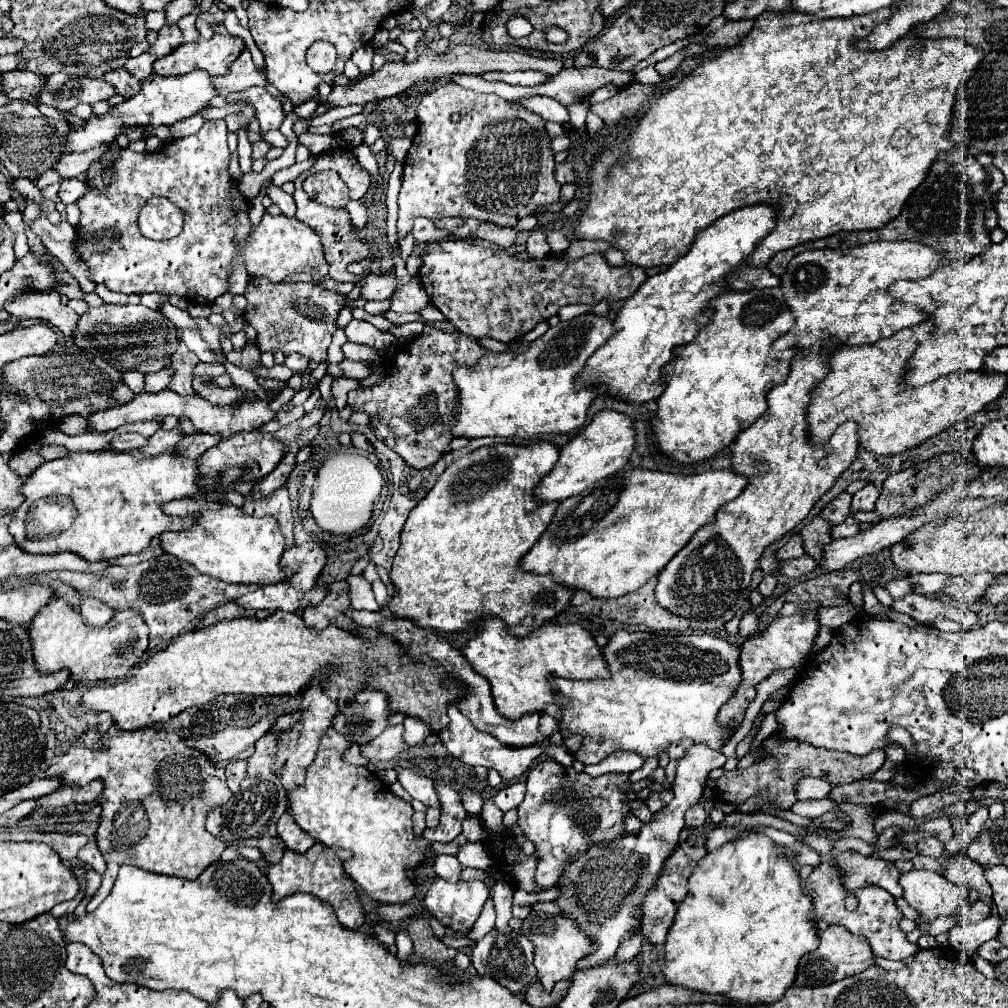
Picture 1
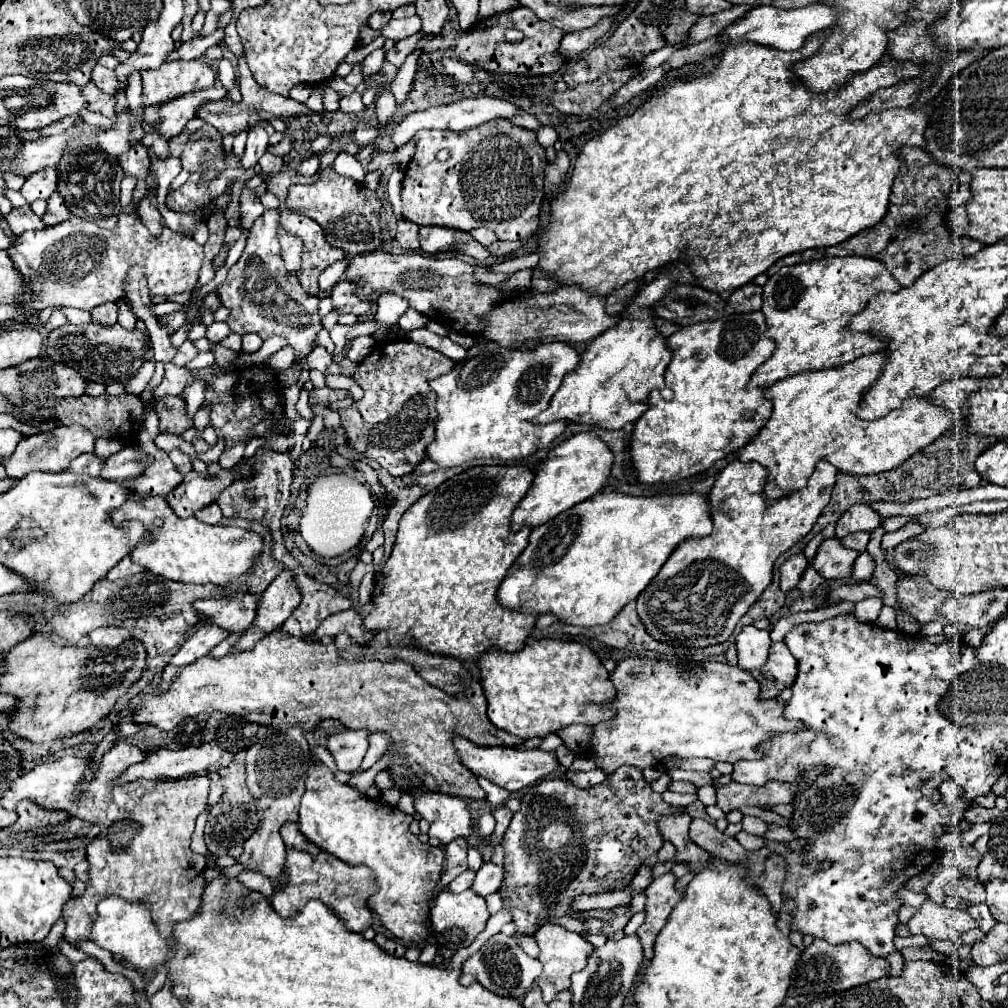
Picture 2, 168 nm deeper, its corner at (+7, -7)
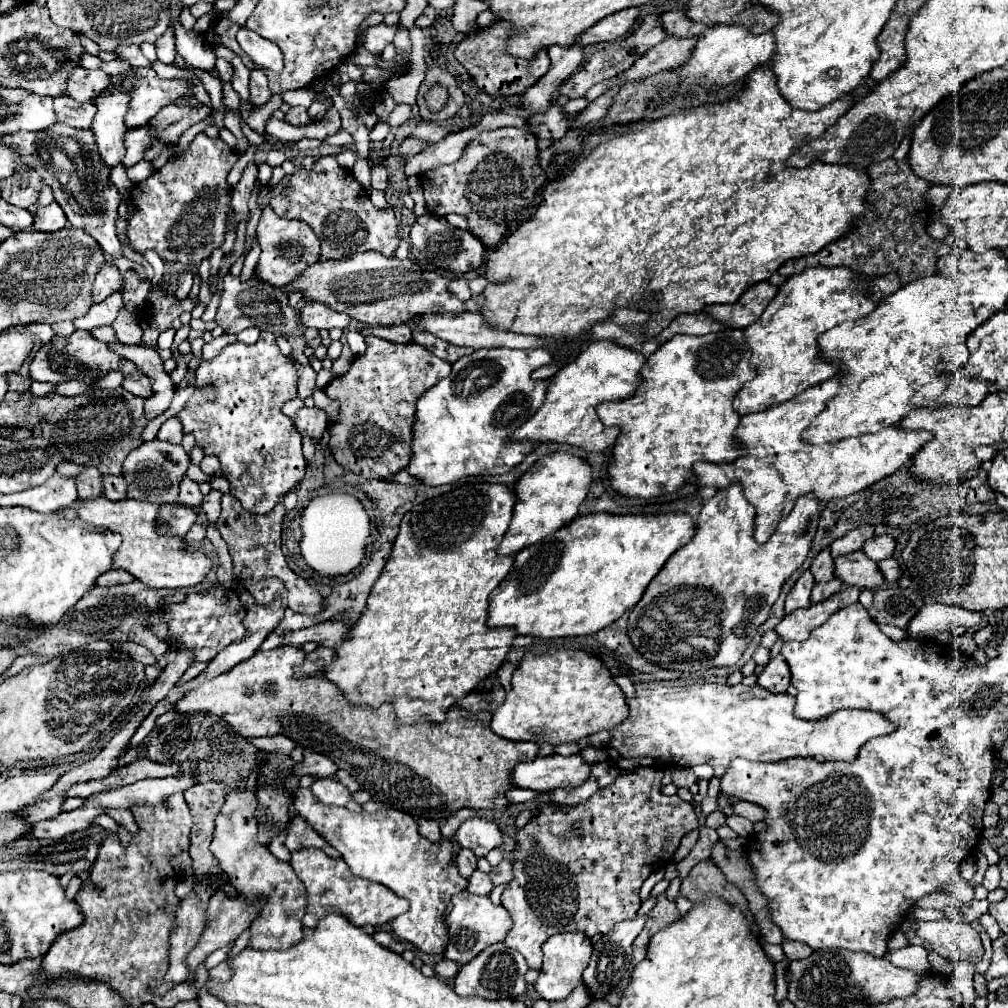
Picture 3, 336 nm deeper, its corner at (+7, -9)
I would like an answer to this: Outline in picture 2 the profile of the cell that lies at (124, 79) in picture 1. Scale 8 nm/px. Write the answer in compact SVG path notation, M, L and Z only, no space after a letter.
M89 82L83 90L83 98L87 100L87 108L91 112L101 112L103 116L115 120L115 98L111 94L103 94L101 90L97 90L97 86L93 82Z

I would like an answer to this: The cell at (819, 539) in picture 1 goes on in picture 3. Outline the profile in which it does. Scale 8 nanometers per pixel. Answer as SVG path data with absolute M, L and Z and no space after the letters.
M851 552L843 556L835 556L835 578L845 582L847 586L859 588L877 588L883 584L881 572L877 572L877 562L869 560L863 552Z

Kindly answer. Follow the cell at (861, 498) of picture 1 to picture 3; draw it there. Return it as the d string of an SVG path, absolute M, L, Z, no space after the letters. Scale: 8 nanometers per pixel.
M863 524L851 532L847 532L845 536L833 540L831 544L831 554L833 556L841 556L841 554L849 554L855 550L861 550L861 544L873 536L873 526L871 524Z

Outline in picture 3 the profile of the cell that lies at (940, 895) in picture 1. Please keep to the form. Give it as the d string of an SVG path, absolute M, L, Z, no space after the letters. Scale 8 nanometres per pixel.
M941 918L937 922L919 922L915 934L927 940L939 956L953 964L967 960L975 952L983 950L979 932L971 928L971 924L953 922L949 918Z

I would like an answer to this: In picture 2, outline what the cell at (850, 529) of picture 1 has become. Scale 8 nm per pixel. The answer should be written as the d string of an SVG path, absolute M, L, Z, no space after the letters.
M853 532L853 534L845 536L841 542L843 542L847 548L853 548L853 550L857 550L857 552L865 552L869 538L871 538L869 532Z

